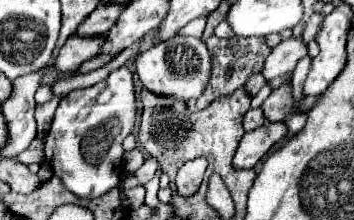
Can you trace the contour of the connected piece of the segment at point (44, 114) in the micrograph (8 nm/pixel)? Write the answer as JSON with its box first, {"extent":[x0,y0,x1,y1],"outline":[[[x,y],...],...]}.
{"extent":[34,98,60,138],"outline":[[[52,98],[50,102],[46,102],[46,104],[38,104],[36,106],[36,112],[34,112],[34,116],[36,116],[36,122],[38,122],[38,136],[42,138],[48,130],[50,130],[50,122],[52,122],[52,116],[54,116],[54,110],[56,110],[56,106],[58,106],[58,102],[60,102],[60,98]]]}

